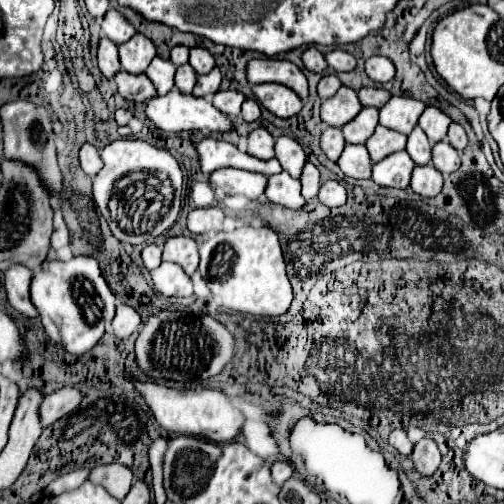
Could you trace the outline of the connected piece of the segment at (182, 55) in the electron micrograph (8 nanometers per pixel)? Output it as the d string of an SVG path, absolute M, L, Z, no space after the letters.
M179 45L179 47L173 47L173 51L171 51L171 63L173 65L183 65L183 63L187 63L187 59L189 59L189 49L187 47L183 47L183 45Z

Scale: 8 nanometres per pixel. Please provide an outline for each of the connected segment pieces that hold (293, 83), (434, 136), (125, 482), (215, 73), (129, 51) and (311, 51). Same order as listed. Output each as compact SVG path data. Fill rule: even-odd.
M253 59L247 65L247 79L251 85L255 85L255 83L281 83L281 85L293 89L303 101L307 101L307 97L309 97L307 77L291 61Z
M427 107L423 111L423 115L419 117L419 127L425 131L431 145L435 145L447 137L449 123L451 123L451 119L437 107Z
M121 463L95 467L95 469L91 469L87 479L93 485L99 483L101 487L105 487L119 501L129 493L129 489L133 485L133 473L125 465L121 465Z
M215 67L211 73L197 77L197 85L193 89L195 97L211 97L213 93L219 91L221 85L221 71Z
M135 33L125 45L119 47L119 59L121 59L121 69L133 75L145 73L153 57L157 55L153 41L145 39L145 35Z
M309 47L305 53L303 53L303 63L309 71L313 73L323 73L327 69L327 63L325 63L325 55L315 49L315 47Z

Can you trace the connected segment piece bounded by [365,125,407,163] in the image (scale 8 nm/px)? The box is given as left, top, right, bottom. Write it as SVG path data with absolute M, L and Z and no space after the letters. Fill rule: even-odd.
M381 125L375 129L373 137L365 143L373 163L385 159L391 153L397 153L397 151L405 149L405 145L407 145L407 137L405 135L401 135L397 131L391 131L387 127L381 127Z

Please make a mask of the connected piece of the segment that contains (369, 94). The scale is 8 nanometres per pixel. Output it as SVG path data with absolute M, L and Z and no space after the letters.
M363 87L363 89L359 91L359 101L361 101L363 107L377 107L377 109L381 109L389 99L391 99L391 95L389 95L389 91L385 91L385 89Z

